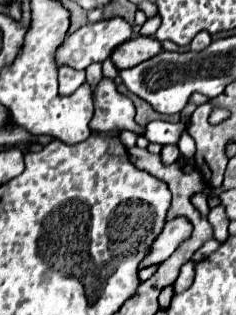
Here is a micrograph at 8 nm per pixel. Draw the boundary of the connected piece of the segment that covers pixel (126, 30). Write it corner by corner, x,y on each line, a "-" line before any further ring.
121,17
89,23
73,35
67,35
57,51
57,63
73,69
87,69
91,63
103,63
129,39
133,39
133,27

